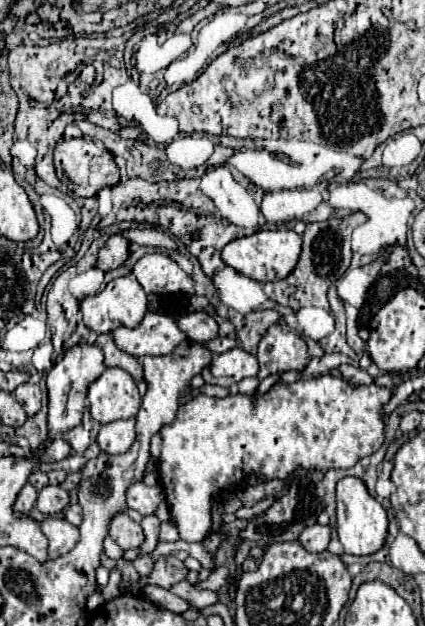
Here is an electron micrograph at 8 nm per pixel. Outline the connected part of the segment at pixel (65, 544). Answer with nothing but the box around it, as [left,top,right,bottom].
[41,518,79,558]

